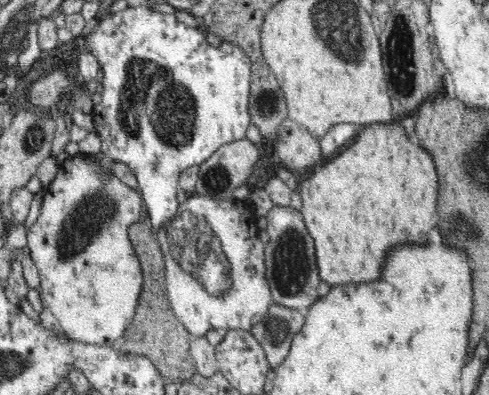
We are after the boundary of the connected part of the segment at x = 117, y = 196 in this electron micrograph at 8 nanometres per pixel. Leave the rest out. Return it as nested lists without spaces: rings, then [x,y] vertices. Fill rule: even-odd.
[[[80,152],[75,157],[71,156],[70,160],[63,162],[62,165],[59,166],[55,180],[48,188],[45,188],[46,192],[43,197],[43,204],[41,205],[37,222],[31,227],[31,230],[26,233],[26,247],[29,249],[29,256],[33,259],[36,267],[39,268],[40,299],[43,305],[49,307],[51,313],[59,320],[59,325],[61,325],[61,329],[63,329],[65,334],[76,342],[114,347],[116,341],[121,335],[125,334],[126,330],[132,325],[133,315],[136,314],[137,309],[137,299],[139,299],[144,282],[142,267],[140,266],[138,256],[128,236],[129,227],[141,219],[141,209],[144,207],[144,202],[138,189],[131,189],[121,183],[112,171],[104,169],[104,167],[97,167],[95,159],[95,155],[85,155]]]

